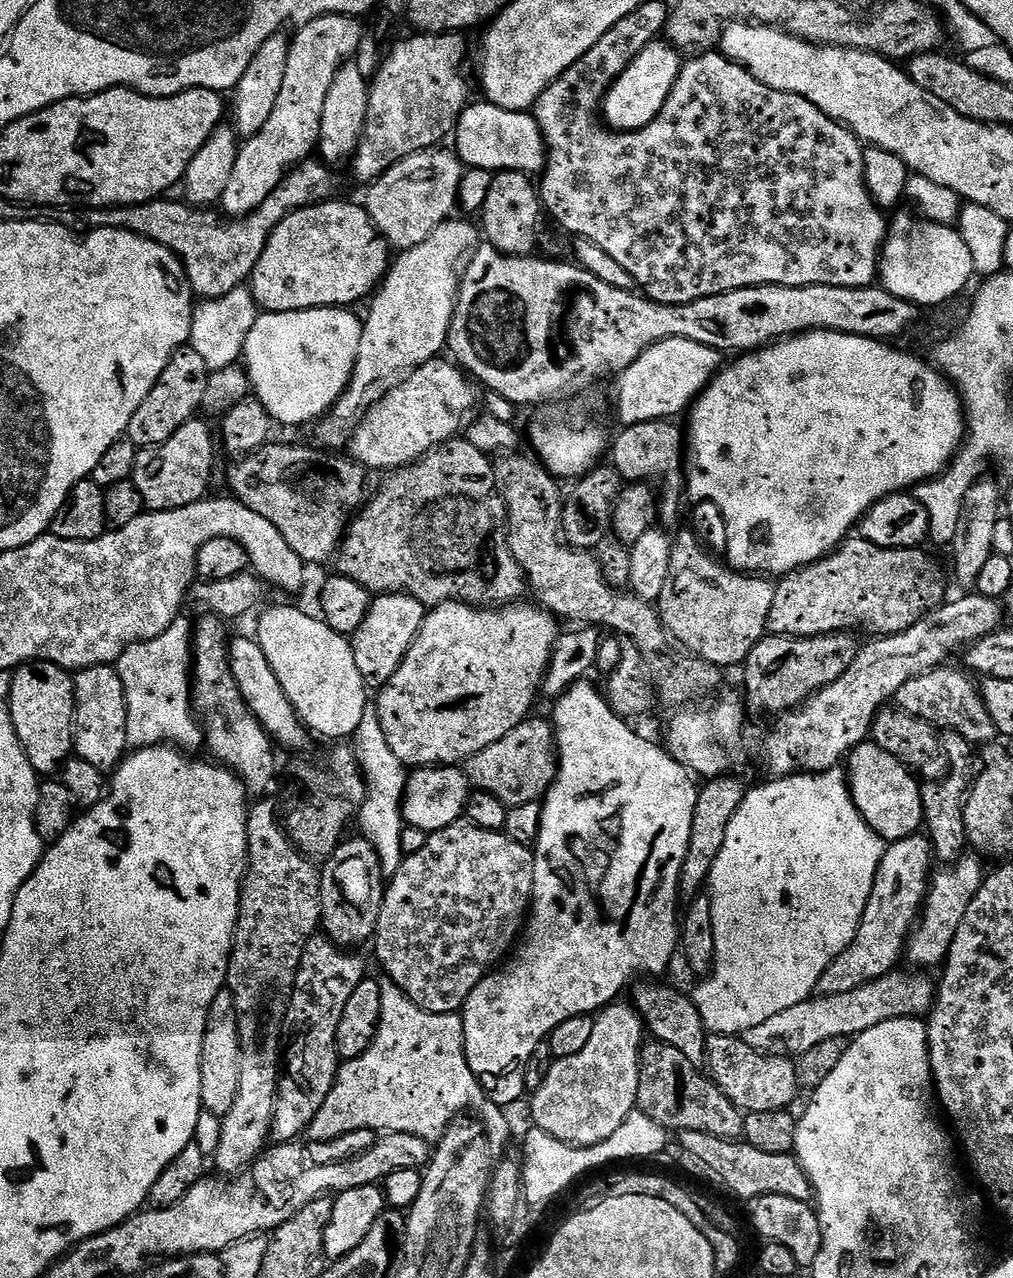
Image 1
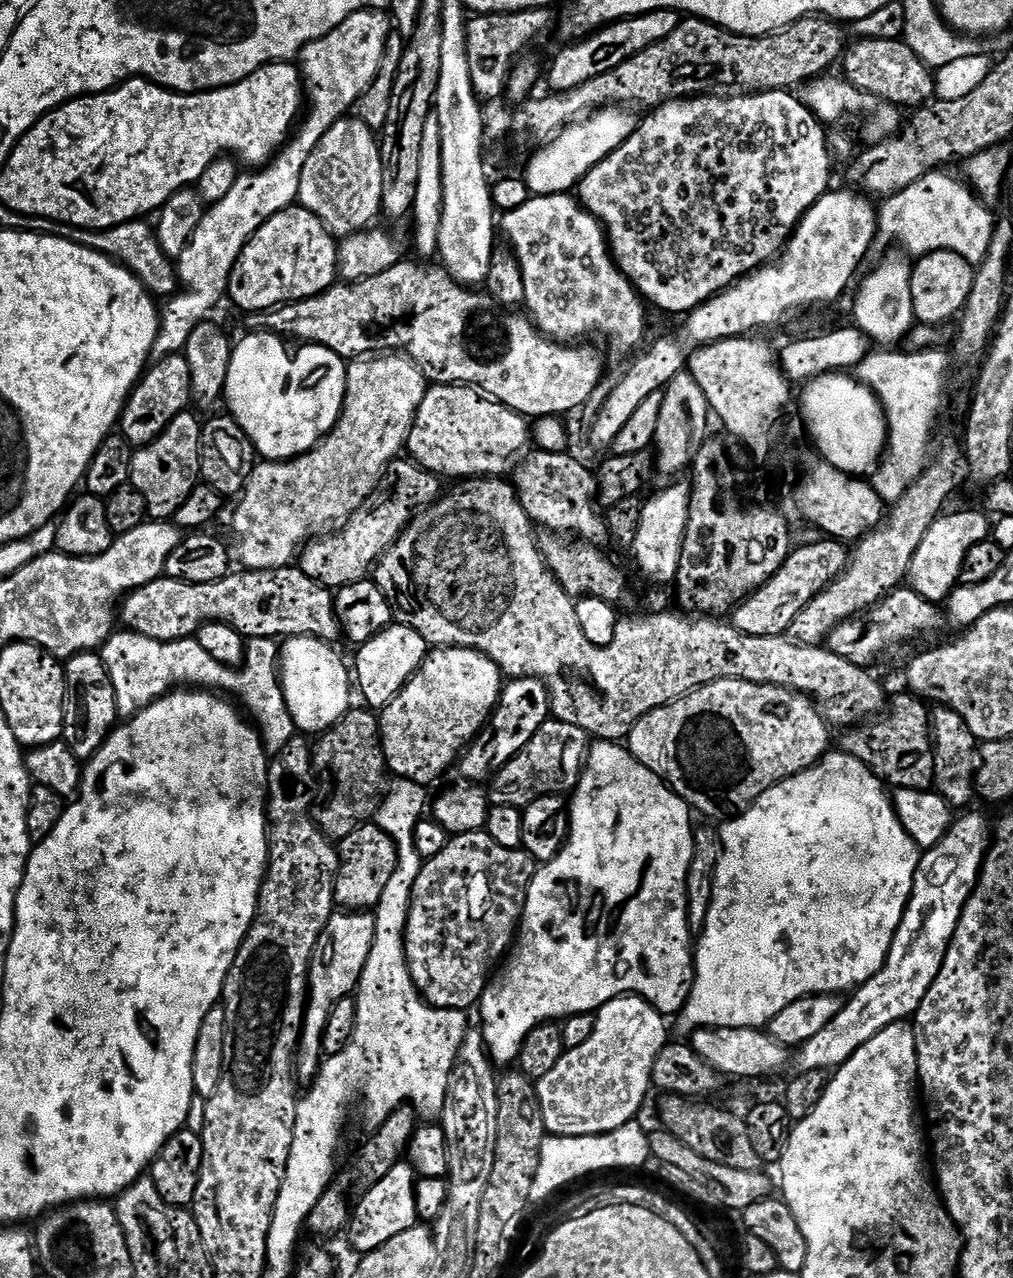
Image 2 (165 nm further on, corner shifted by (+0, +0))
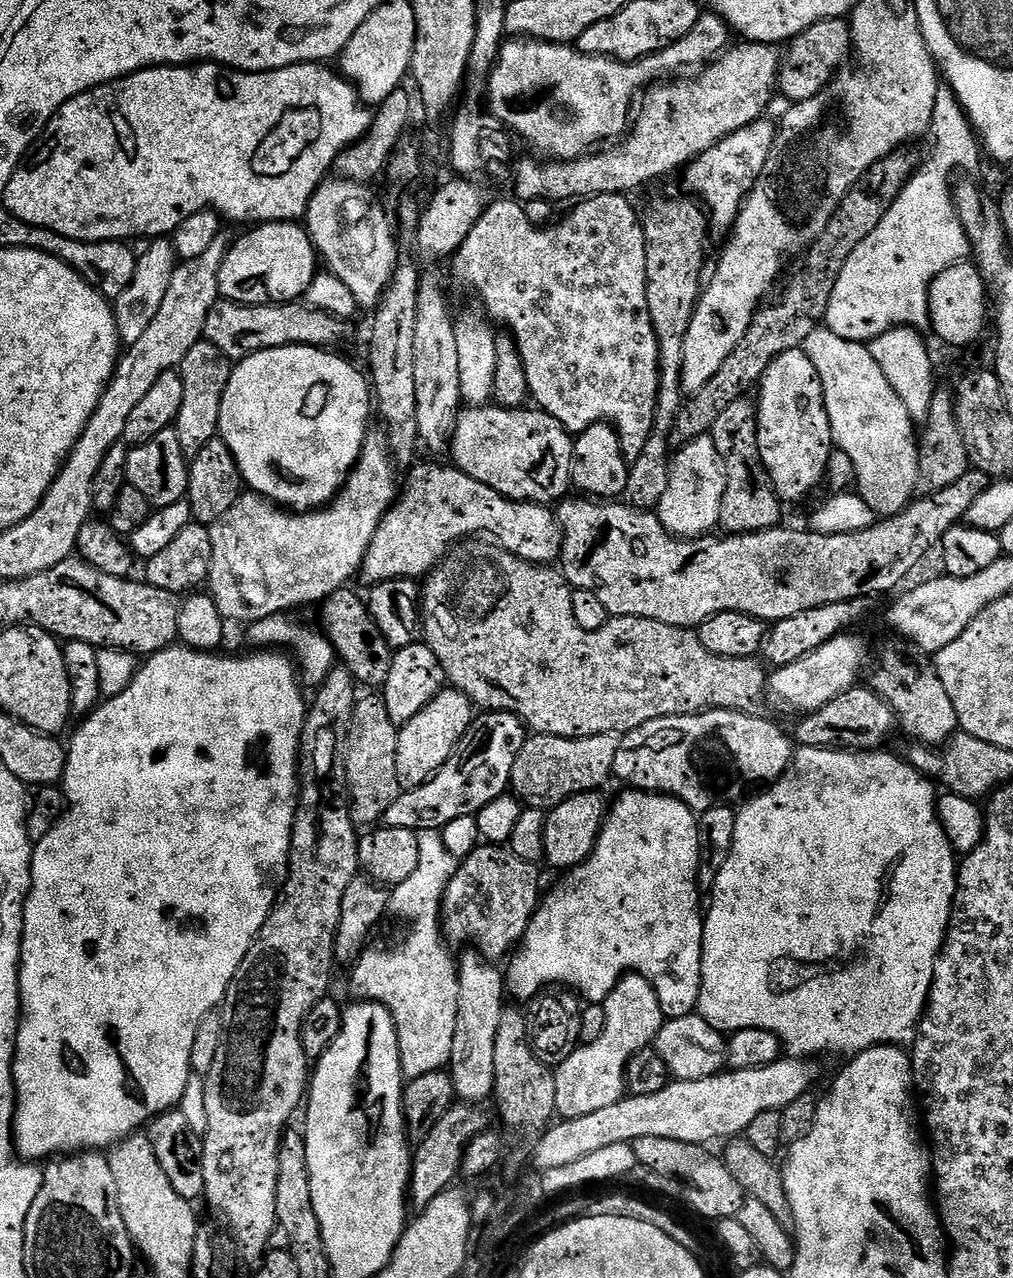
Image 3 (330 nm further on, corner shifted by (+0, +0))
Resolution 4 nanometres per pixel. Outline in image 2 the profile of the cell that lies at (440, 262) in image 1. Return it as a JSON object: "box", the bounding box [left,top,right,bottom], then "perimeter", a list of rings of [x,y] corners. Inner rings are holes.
{"box":[232,354,430,572],"perimeter":[[[373,354],[367,358],[357,358],[348,364],[348,381],[346,382],[346,398],[344,399],[344,409],[338,418],[338,422],[332,428],[330,435],[324,437],[311,452],[305,456],[298,456],[295,460],[269,460],[255,465],[249,480],[245,482],[242,495],[239,497],[240,505],[236,508],[236,513],[232,516],[232,528],[236,531],[236,536],[240,541],[234,544],[234,556],[240,559],[239,567],[253,572],[272,572],[276,568],[287,568],[299,557],[305,544],[313,538],[323,538],[329,534],[335,534],[344,525],[355,512],[364,506],[364,503],[370,499],[372,493],[376,491],[380,484],[380,478],[384,474],[385,468],[397,459],[405,451],[408,437],[412,435],[412,427],[416,421],[416,416],[420,413],[422,398],[428,396],[430,381],[424,372],[420,369],[417,361],[404,354]]]}

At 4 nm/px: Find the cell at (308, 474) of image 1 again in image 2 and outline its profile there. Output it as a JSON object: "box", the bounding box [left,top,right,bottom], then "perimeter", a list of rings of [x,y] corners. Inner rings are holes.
{"box":[298,458,442,590],"perimeter":[[[397,458],[384,470],[376,491],[362,508],[349,518],[343,529],[304,545],[298,567],[314,582],[329,590],[339,590],[359,580],[369,579],[380,557],[399,538],[417,515],[429,508],[442,495],[441,477],[408,458]]]}

